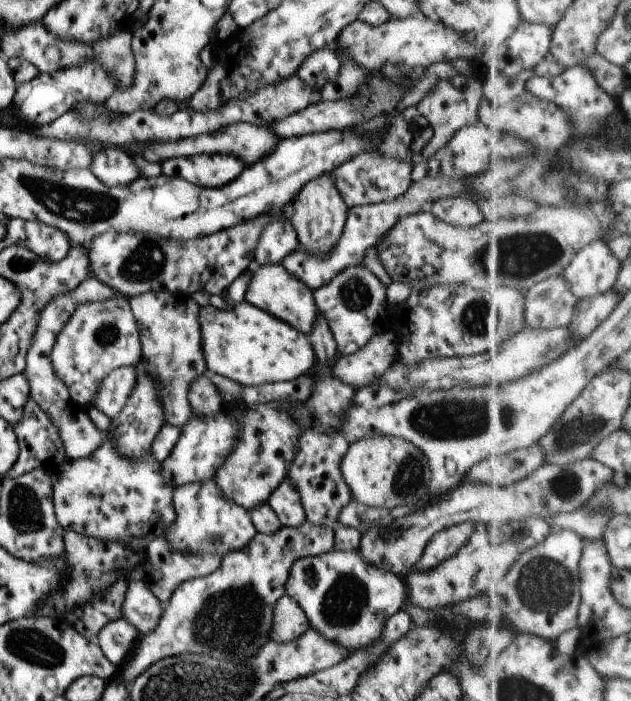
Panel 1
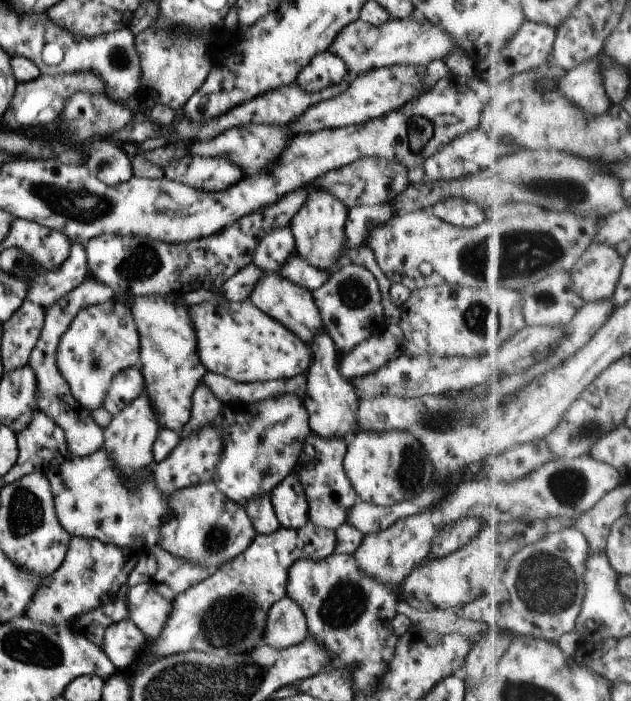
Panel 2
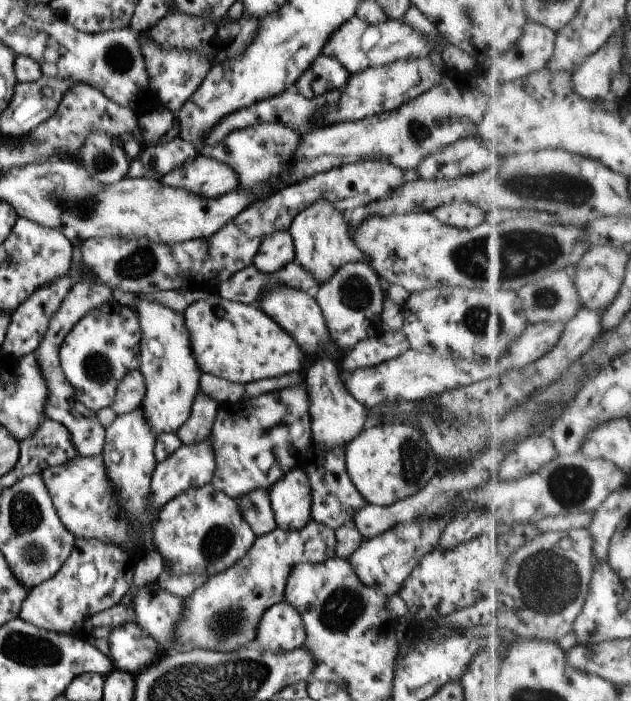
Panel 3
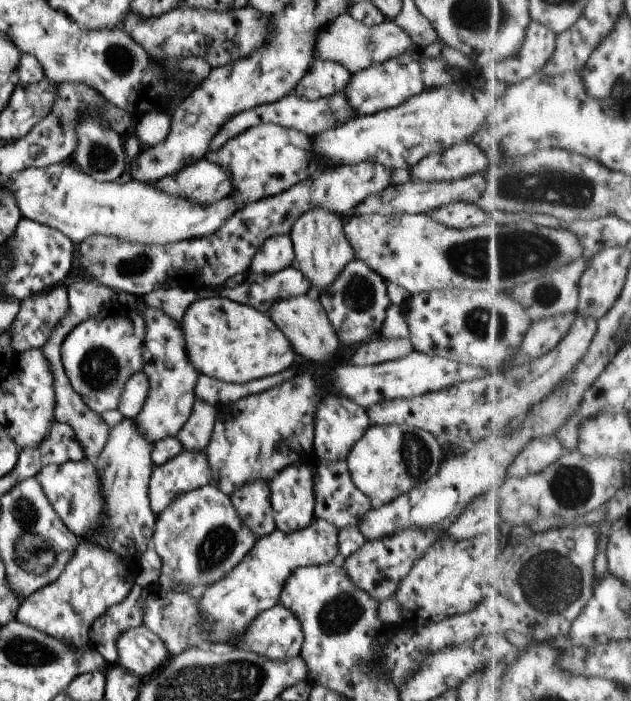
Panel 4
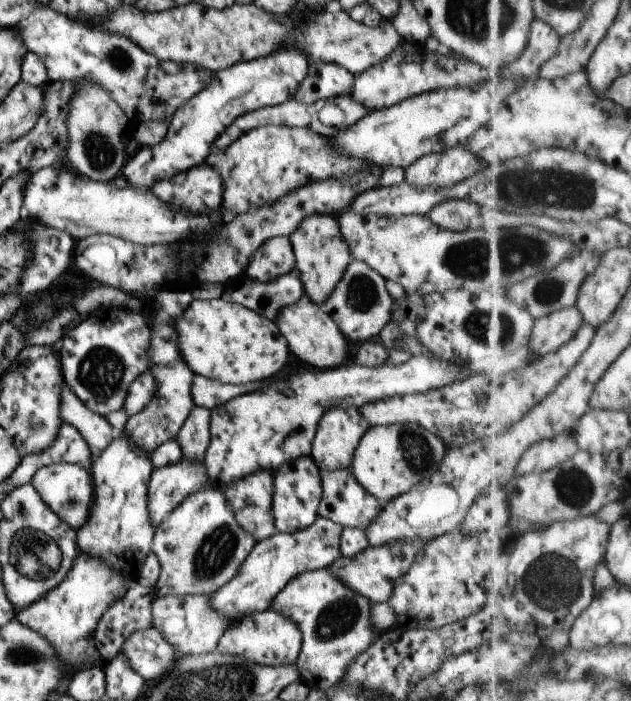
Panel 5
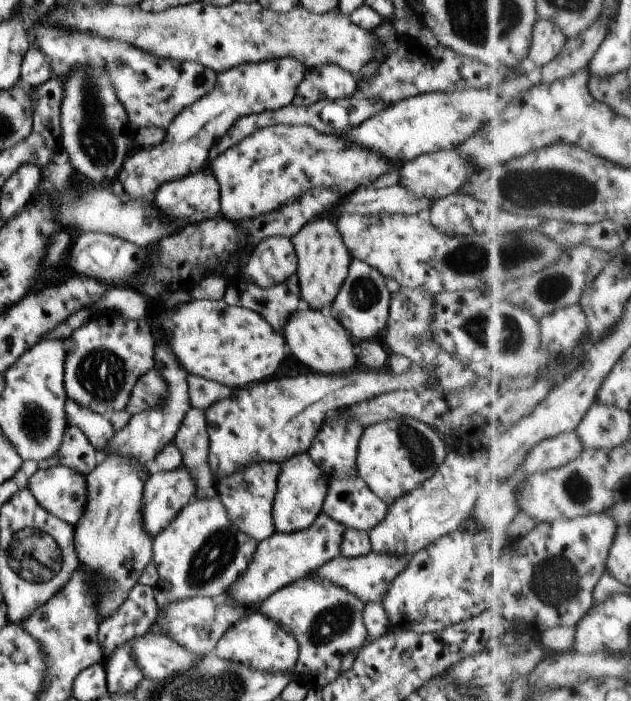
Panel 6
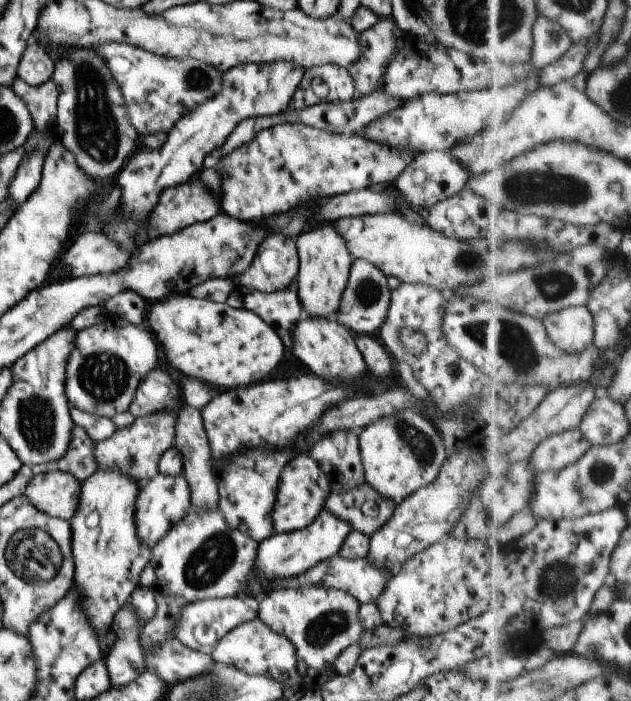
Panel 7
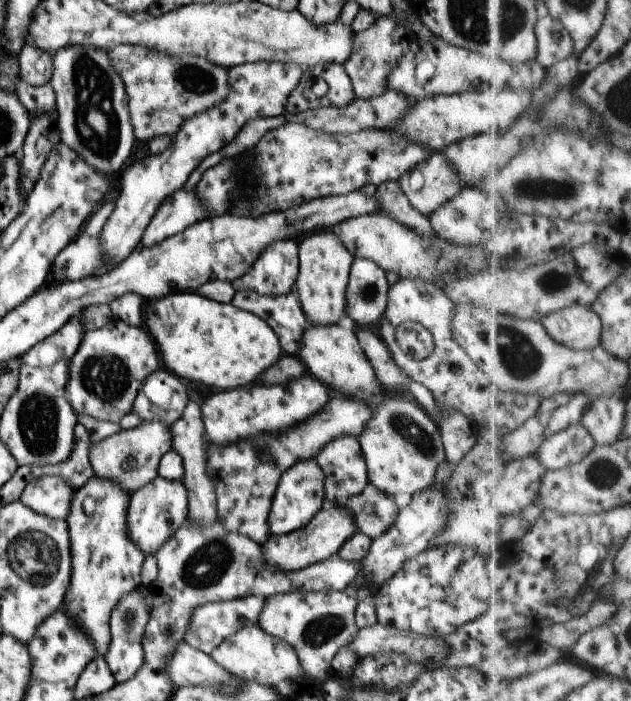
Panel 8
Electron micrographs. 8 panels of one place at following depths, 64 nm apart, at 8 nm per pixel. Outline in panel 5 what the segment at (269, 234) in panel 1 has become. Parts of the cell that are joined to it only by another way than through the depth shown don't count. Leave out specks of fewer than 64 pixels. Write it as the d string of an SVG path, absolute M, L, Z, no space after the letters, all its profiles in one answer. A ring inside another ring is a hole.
M272 237L251 256L244 274L254 280L269 283L295 271L292 243L286 237Z

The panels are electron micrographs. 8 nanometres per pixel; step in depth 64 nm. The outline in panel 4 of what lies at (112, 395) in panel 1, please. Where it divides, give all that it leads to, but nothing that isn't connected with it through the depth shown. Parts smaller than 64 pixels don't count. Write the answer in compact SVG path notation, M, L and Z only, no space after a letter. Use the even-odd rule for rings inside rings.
M144 371L134 373L125 384L119 407L126 419L133 419L143 407L149 395L149 378Z

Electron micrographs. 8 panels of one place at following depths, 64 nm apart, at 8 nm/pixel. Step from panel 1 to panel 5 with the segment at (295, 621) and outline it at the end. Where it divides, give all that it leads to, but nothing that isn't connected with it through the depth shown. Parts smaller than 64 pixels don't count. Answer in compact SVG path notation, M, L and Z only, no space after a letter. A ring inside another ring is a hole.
M253 612L243 619L230 624L218 641L217 648L224 655L241 656L265 667L294 665L301 651L300 629L289 618L274 612Z

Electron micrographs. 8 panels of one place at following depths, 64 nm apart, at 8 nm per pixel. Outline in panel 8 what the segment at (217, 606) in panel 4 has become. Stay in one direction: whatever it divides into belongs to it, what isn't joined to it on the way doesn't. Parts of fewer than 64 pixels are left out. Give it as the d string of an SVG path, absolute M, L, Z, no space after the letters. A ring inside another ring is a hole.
M323 506L304 528L285 535L270 536L263 546L265 559L281 571L299 571L330 558L357 531L353 514L346 507Z

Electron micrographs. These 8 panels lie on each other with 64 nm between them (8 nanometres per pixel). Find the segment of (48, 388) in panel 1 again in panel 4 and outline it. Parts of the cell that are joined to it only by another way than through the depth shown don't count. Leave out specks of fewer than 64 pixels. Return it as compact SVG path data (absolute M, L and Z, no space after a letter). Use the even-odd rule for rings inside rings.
M96 279L88 280L88 282L74 282L67 289L67 297L69 300L69 311L58 326L53 330L49 341L41 348L46 358L50 361L51 371L54 375L54 392L56 406L54 409L55 420L61 423L69 424L76 433L79 443L84 449L85 456L94 462L102 452L104 445L109 437L109 426L104 422L104 419L97 412L94 412L86 403L80 398L80 395L74 390L71 382L66 376L62 361L61 361L61 344L64 338L70 334L70 331L78 326L82 321L94 316L97 311L108 304L117 302L117 292L104 286Z

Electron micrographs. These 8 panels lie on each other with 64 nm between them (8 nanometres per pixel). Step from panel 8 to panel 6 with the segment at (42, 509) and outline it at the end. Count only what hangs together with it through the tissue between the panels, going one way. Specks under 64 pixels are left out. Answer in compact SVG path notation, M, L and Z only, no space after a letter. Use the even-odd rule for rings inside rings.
M64 465L37 470L27 488L52 516L75 525L85 509L86 479Z

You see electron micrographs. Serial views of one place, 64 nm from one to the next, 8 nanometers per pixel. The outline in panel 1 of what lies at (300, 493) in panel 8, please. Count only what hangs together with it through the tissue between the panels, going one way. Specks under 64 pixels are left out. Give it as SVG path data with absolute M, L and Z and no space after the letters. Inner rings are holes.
M288 476L272 491L268 502L284 527L297 527L307 520L301 494Z

